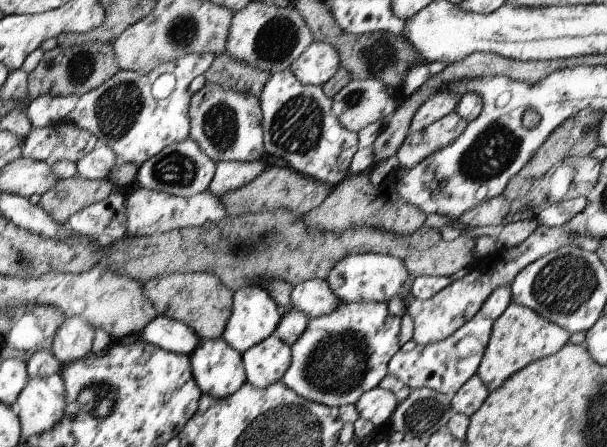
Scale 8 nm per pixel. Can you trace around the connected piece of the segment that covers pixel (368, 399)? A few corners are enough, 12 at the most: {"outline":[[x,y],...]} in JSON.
{"outline":[[380,385],[355,403],[360,418],[389,424],[398,407],[393,393]]}

